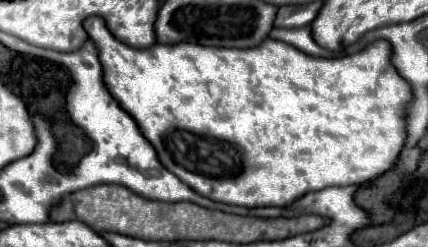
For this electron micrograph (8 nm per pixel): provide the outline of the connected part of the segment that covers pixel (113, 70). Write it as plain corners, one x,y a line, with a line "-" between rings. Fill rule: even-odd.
89,16
83,22
85,32
89,34
89,38
95,42
95,48
99,52
99,62
103,66
103,82
109,90
109,94
127,108
129,116
137,122
137,126
141,128
141,134
151,142
151,146
155,148
159,162
173,172
181,182
185,182
191,190
195,190
197,194
215,200
215,202
223,202
223,204
237,204
237,206
245,206
245,208
257,208
257,206
289,206
293,204
297,198
301,198
307,192
317,192
323,190
327,186
349,186
349,184
363,184
367,180
373,180
375,176
387,172
397,154
403,148
403,140
405,140
405,122
403,122
403,114
405,114
405,102
411,100
411,88
409,84
397,74
397,70
391,66
391,46
385,40
377,40
373,44
369,44
365,50
351,54
351,56
341,56
341,58
313,58
303,54
301,50
279,42
279,40
263,40
259,46
255,48
207,48
201,44
153,44
149,48
131,48
123,42
119,42
117,38
113,38
113,34
107,30
103,18
97,16

